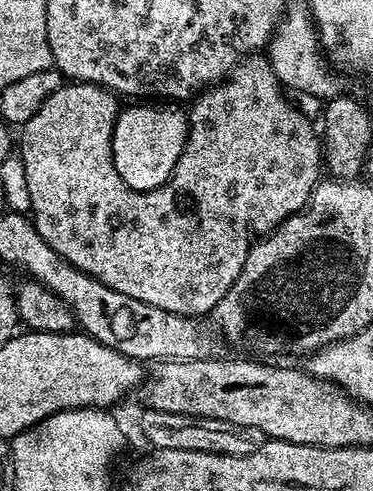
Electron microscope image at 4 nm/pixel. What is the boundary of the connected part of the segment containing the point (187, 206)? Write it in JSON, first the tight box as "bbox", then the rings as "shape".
{"bbox":[19,56,323,319],"shape":[[[250,56],[238,62],[232,74],[223,82],[218,82],[198,93],[188,107],[189,139],[183,148],[183,156],[179,156],[179,164],[175,164],[173,174],[159,188],[154,190],[133,190],[119,176],[113,159],[113,129],[119,113],[118,95],[90,82],[74,82],[61,85],[27,120],[19,130],[19,156],[23,160],[23,168],[27,168],[27,189],[31,195],[31,221],[33,226],[55,248],[63,260],[67,260],[75,268],[79,268],[87,276],[107,284],[107,288],[115,288],[115,292],[123,292],[123,296],[131,296],[135,300],[143,300],[143,304],[152,304],[154,308],[163,308],[163,312],[175,312],[188,318],[200,319],[201,314],[212,315],[214,308],[227,296],[231,284],[243,272],[243,264],[247,260],[249,250],[258,236],[264,236],[270,230],[277,229],[292,214],[300,214],[309,204],[309,196],[317,183],[323,178],[323,142],[313,131],[311,118],[291,101],[290,95],[283,89],[275,72],[269,65],[268,57]]]}

